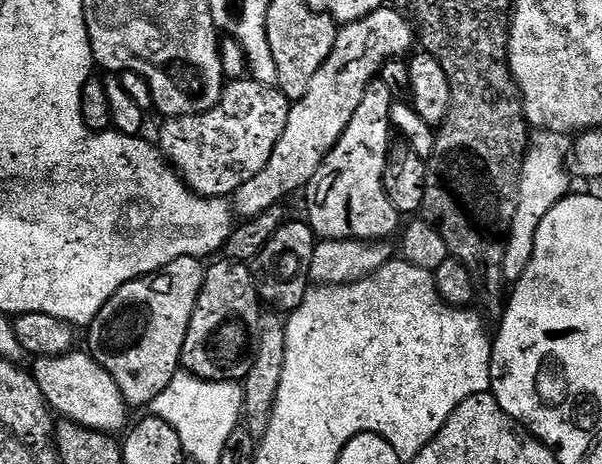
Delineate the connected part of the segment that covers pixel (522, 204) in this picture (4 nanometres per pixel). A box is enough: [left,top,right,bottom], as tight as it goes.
[501,132,571,284]

